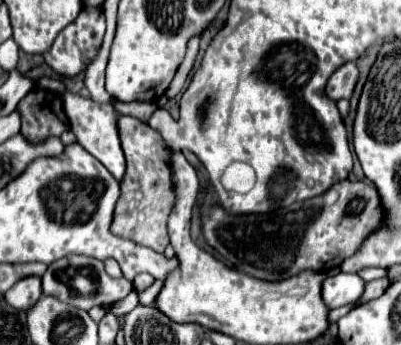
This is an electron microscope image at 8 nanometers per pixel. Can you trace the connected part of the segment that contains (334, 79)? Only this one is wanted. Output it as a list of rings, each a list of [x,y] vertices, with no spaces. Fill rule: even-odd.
[[[346,63],[342,65],[328,81],[326,85],[326,95],[332,101],[340,101],[340,99],[350,99],[354,93],[354,87],[358,83],[358,67],[356,63]]]

